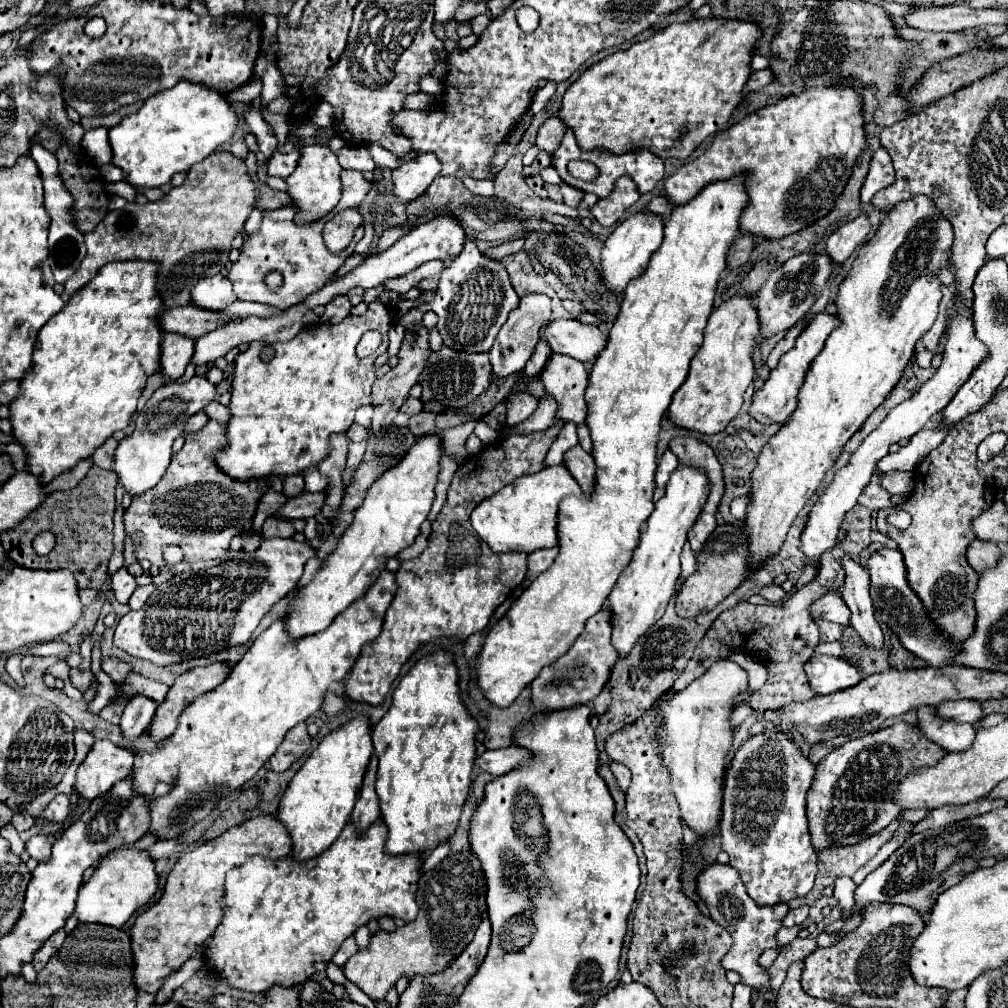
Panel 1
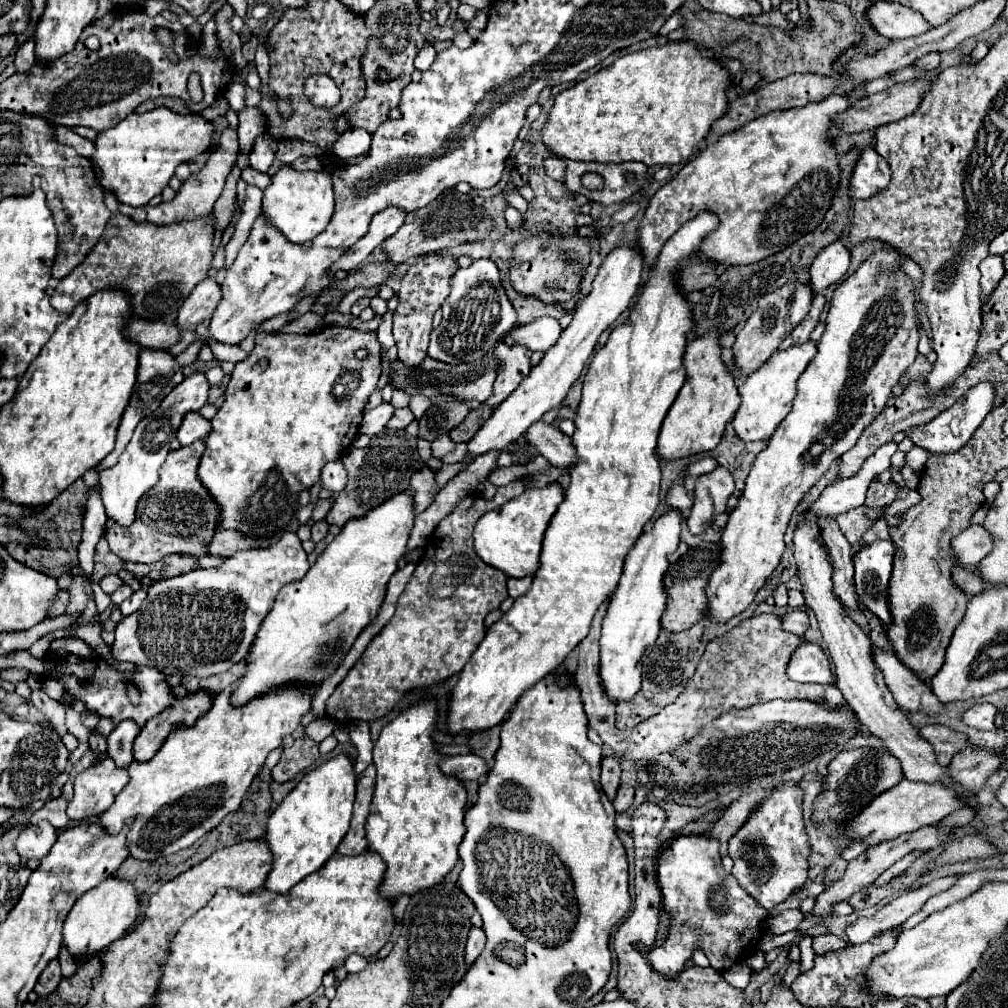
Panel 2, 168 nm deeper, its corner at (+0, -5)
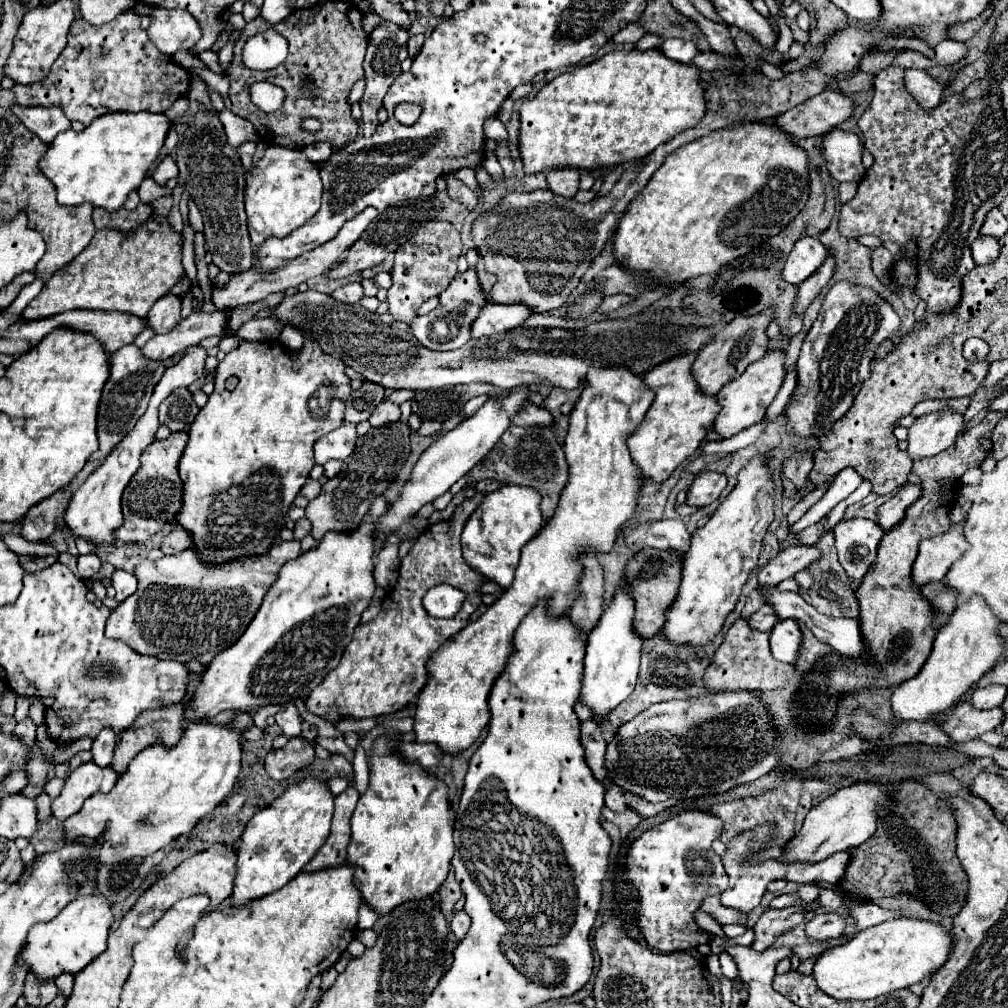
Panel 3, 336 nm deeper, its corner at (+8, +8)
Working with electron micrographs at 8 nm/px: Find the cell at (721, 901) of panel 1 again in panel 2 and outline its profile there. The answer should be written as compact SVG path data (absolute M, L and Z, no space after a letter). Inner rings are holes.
M701 833L677 837L659 855L657 883L663 895L663 911L669 915L669 933L663 945L655 947L649 953L649 961L655 967L655 971L659 971L665 977L675 977L683 969L683 965L691 959L693 951L699 947L707 955L711 967L723 973L737 961L745 959L755 949L763 931L763 923L769 913L765 909L759 909L759 905L739 887L735 877L723 869L719 855L719 841L715 841L715 837L707 837Z

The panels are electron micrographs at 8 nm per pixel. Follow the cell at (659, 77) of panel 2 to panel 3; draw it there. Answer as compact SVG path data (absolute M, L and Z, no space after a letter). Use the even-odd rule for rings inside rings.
M651 48L651 50L615 50L615 52L609 52L601 58L597 58L595 62L587 64L587 66L581 66L573 72L565 72L565 74L559 74L557 78L553 78L551 82L547 82L537 94L533 100L527 100L523 102L521 106L521 134L519 134L519 150L521 150L521 158L523 158L523 164L525 164L525 172L527 174L535 174L535 172L543 172L543 170L549 170L549 168L555 168L555 166L575 166L579 170L591 170L595 166L617 166L617 164L625 164L629 160L637 160L637 158L643 158L647 154L651 154L659 144L663 142L669 142L673 136L677 136L679 132L687 130L687 128L693 128L703 116L705 116L705 90L701 86L701 78L699 78L701 70L697 66L691 66L691 64L683 64L683 62L677 62L677 60L669 60L659 48Z

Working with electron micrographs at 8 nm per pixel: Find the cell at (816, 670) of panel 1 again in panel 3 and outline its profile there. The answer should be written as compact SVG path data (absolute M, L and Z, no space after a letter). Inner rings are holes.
M779 620L779 624L775 624L775 628L771 630L773 656L779 662L795 664L799 658L801 644L803 644L803 632L797 620Z

